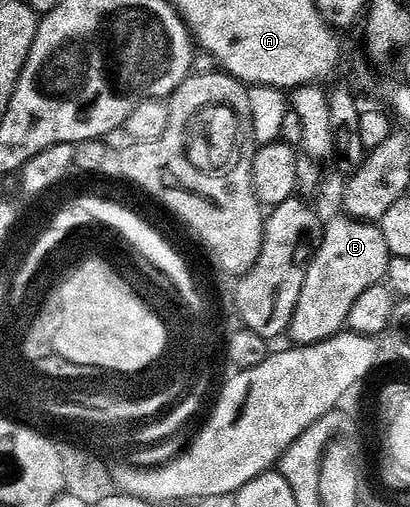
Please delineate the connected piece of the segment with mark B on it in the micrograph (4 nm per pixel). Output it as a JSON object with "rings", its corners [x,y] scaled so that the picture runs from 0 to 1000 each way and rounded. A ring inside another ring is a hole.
{"rings":[[[829,428],[790,440],[783,475],[754,519],[739,576],[700,653],[705,675],[727,682],[773,680],[839,653],[856,600],[866,600],[895,568],[932,562],[949,536],[954,499],[929,454],[905,438]]]}

